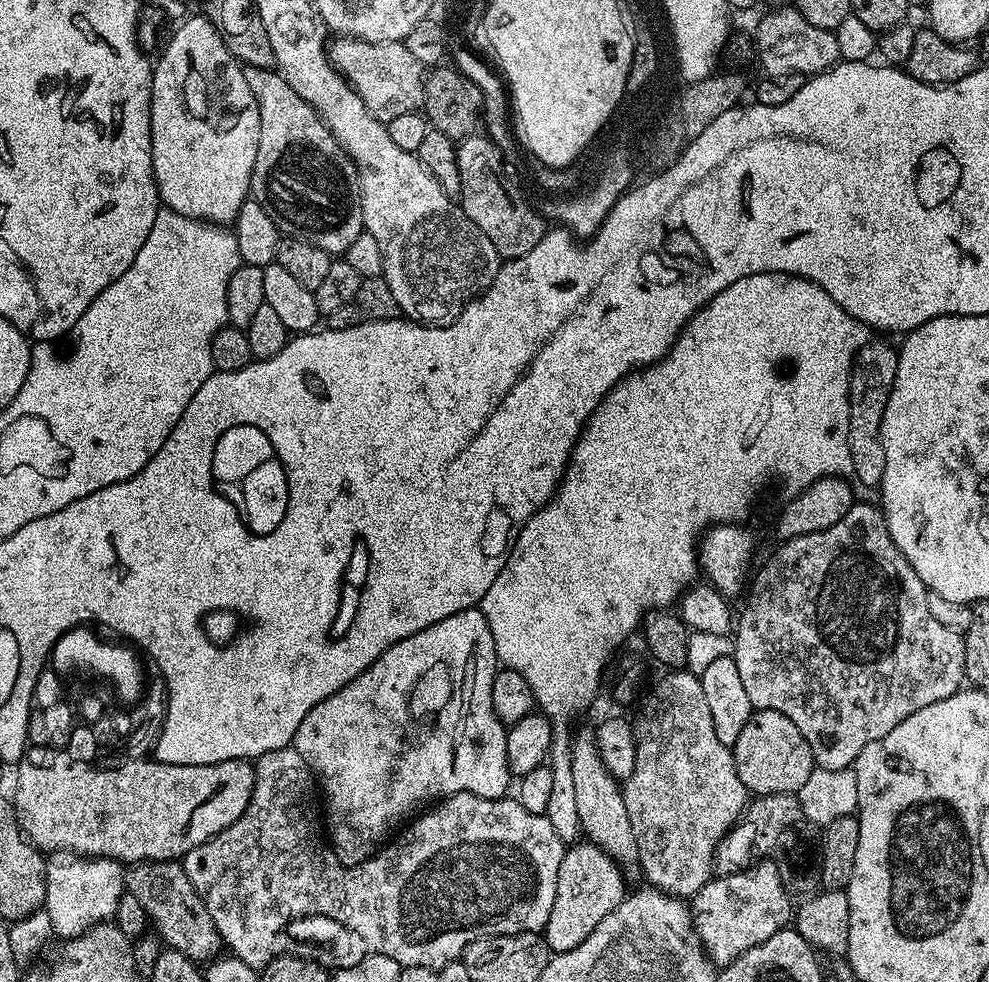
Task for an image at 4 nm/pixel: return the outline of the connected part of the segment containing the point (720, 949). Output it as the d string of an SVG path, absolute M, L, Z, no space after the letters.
M760 860L742 872L716 876L704 884L690 900L692 925L712 963L723 966L746 954L746 950L766 942L770 934L778 934L778 930L789 927L794 916L791 899L775 864L771 860Z

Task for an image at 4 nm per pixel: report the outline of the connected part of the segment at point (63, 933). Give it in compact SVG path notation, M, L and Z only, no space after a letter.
M52 854L46 860L46 898L43 911L50 914L53 933L60 938L75 938L94 924L111 921L118 910L118 902L124 897L125 869L118 860L107 860L105 856L77 858L72 854Z

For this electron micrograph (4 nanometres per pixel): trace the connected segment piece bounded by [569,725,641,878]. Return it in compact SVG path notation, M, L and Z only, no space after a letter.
M589 725L573 731L569 744L571 746L571 770L577 805L578 820L583 835L593 844L603 849L621 866L627 877L638 876L640 871L640 851L637 838L630 825L623 789L602 763L598 755L595 729Z

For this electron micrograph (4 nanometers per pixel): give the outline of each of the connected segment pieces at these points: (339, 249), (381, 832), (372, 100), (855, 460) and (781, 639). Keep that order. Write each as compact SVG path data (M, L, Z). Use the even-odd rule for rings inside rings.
M245 67L244 77L246 78L246 86L250 86L250 94L254 94L254 102L258 102L258 118L260 119L258 158L254 158L251 195L263 206L266 214L270 214L270 218L274 218L278 230L285 237L296 236L299 240L314 242L314 246L322 246L322 250L326 250L334 258L343 257L345 250L354 242L354 238L358 238L358 234L364 231L362 202L360 201L360 176L356 172L356 163L348 157L347 150L332 136L332 132L324 125L324 121L320 119L319 114L302 98L298 98L298 94L294 94L294 90L290 90L290 86L279 72L270 68Z
M479 607L463 608L458 614L450 614L450 618L442 618L442 622L434 622L434 626L426 626L426 630L418 630L418 634L410 634L410 638L402 638L402 642L394 642L394 646L390 646L390 650L386 650L370 667L362 670L358 678L354 678L342 690L318 702L318 706L314 706L304 715L302 726L298 726L294 737L294 747L298 754L302 754L302 758L312 770L313 777L318 781L318 788L322 793L322 812L326 817L326 839L340 861L351 866L372 859L381 845L401 825L411 821L429 802L439 802L445 796L453 796L459 792L478 794L491 800L501 799L507 793L504 791L507 790L508 783L510 788L514 780L506 762L508 728L494 714L494 702L490 698L497 671L494 634L490 634L486 618L481 614Z
M336 38L330 44L330 59L379 120L389 122L400 114L415 112L423 105L425 65L420 64L401 41L366 42Z
M872 338L861 346L852 361L852 377L848 401L850 402L850 462L855 483L864 488L879 489L882 470L886 468L886 454L882 451L880 431L882 414L886 414L886 402L894 386L894 374L898 374L898 352L887 344L887 339Z
M853 503L846 518L834 522L834 526L826 526L826 530L818 530L810 534L795 536L793 540L784 540L781 548L764 564L764 569L752 580L752 589L748 592L748 601L744 609L738 612L734 624L734 659L738 666L738 675L742 677L742 687L750 698L753 709L778 710L778 714L786 714L798 730L802 730L802 738L812 751L815 767L826 770L842 770L855 765L858 754L870 742L878 742L898 722L906 722L910 714L918 714L926 706L934 706L934 702L942 702L942 698L950 698L955 692L965 687L964 663L966 650L961 633L950 630L950 626L942 626L934 614L930 614L928 605L929 591L925 588L922 578L906 562L902 550L894 546L894 538L890 538L890 530L884 521L884 513L875 503Z

